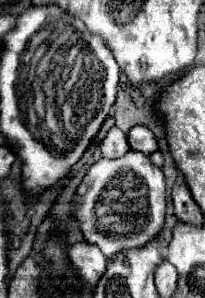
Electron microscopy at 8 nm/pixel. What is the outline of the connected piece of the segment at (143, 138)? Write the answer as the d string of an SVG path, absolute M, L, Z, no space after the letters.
M137 125L127 133L127 143L133 151L141 151L145 155L151 155L153 151L157 151L157 141L153 133L143 125Z

